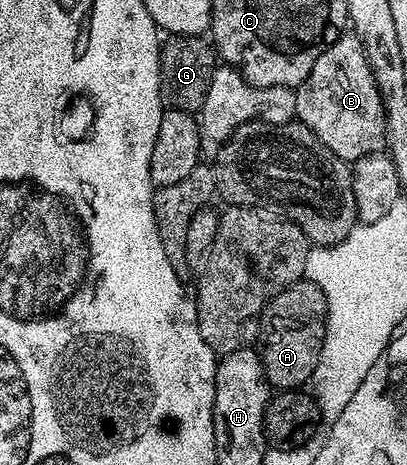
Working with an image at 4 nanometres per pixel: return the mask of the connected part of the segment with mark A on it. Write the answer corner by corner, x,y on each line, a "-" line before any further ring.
298,285
283,293
262,320
258,364
263,366
268,382
279,391
295,391
310,382
315,375
321,339
325,335
327,303
318,285

